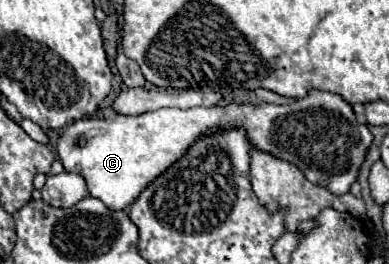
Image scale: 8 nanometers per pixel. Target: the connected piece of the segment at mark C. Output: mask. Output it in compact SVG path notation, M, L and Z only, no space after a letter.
M311 90L305 98L295 100L287 106L277 104L229 104L229 106L213 106L213 108L159 108L153 112L145 112L139 116L123 116L117 114L115 118L81 118L71 122L67 128L63 128L59 140L57 140L57 156L63 162L67 172L75 172L85 178L89 196L101 200L107 204L107 208L125 210L129 204L135 202L135 198L141 194L141 190L155 180L161 172L165 172L173 162L177 162L187 148L201 136L211 134L229 126L239 126L247 130L251 146L269 152L281 160L293 162L309 182L327 188L329 192L341 196L349 192L349 186L357 180L359 166L365 160L365 152L373 140L373 134L369 132L367 124L361 124L351 108L341 96L335 96L331 92L319 92Z

